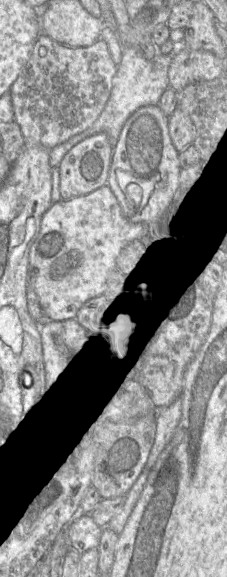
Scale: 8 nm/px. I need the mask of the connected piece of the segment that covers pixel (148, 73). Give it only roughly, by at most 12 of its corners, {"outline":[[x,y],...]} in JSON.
{"outline":[[123,46],[110,97],[86,130],[50,150],[50,166],[85,138],[115,146],[127,119],[157,105],[176,54]]}

